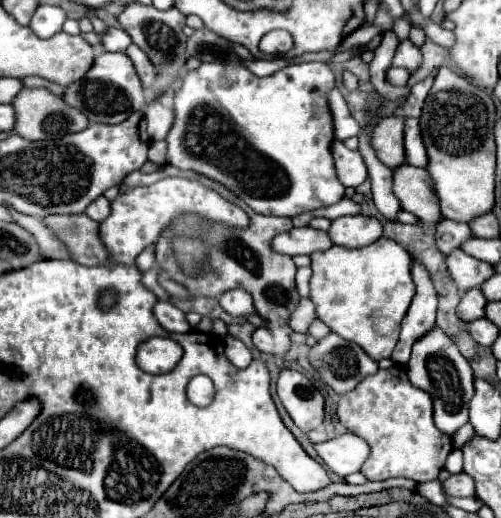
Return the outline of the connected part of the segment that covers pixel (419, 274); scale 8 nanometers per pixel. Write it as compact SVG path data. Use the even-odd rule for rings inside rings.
M413 260L413 282L417 284L417 294L403 318L403 326L401 326L401 338L393 350L391 360L397 364L407 364L409 354L411 354L411 346L423 336L427 334L427 330L431 330L435 326L435 312L437 312L437 292L433 288L433 280L429 270Z

